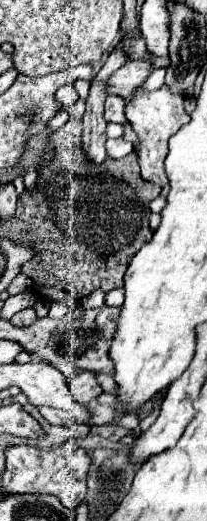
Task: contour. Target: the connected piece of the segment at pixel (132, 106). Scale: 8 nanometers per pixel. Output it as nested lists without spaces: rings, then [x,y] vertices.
[[[165,85],[157,91],[151,91],[151,93],[147,93],[143,89],[137,89],[135,97],[131,101],[127,101],[125,113],[127,113],[127,119],[133,125],[133,131],[139,137],[137,153],[139,153],[141,177],[149,183],[165,187],[167,185],[167,175],[165,175],[163,161],[167,157],[167,141],[173,133],[177,133],[181,129],[183,123],[189,123],[189,115],[183,109],[183,95],[173,95]]]

